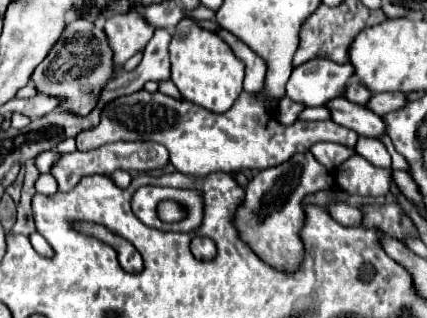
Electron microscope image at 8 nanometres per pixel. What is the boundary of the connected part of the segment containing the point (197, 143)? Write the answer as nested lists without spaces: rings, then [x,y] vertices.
[[[141,89],[133,95],[107,103],[101,111],[99,125],[77,135],[77,149],[89,151],[105,143],[137,139],[165,145],[171,155],[171,163],[179,173],[205,177],[213,171],[263,171],[289,161],[297,151],[307,151],[317,142],[330,141],[355,148],[358,134],[331,121],[295,121],[293,125],[283,127],[269,111],[265,111],[263,103],[249,93],[243,93],[227,113],[217,115],[189,101],[177,101],[159,91],[151,95]]]

